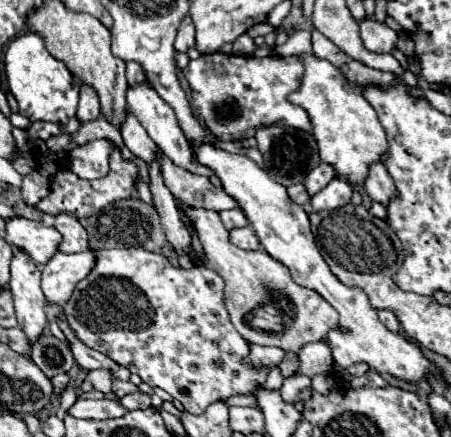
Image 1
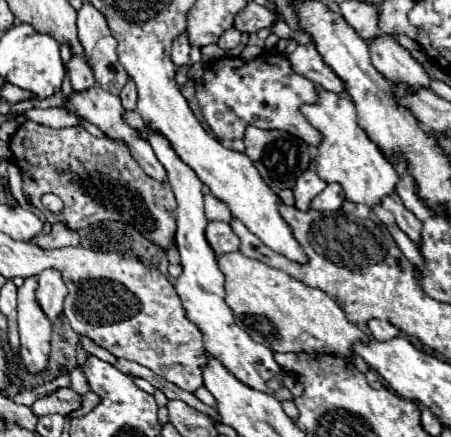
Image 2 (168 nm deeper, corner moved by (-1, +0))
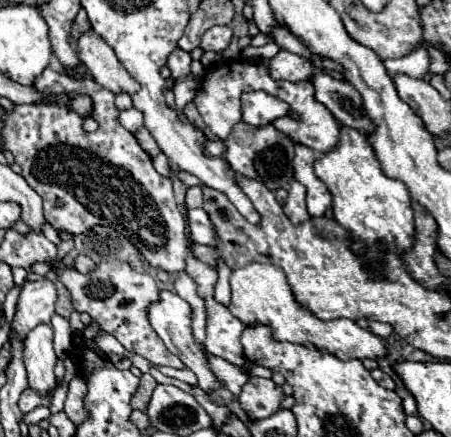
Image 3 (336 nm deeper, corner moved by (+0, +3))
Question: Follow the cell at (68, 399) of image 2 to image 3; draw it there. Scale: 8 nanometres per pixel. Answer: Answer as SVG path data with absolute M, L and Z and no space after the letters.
M27 388L21 398L19 398L19 408L23 414L31 412L37 406L51 406L51 394L47 396L39 396L39 392L35 392L33 388Z

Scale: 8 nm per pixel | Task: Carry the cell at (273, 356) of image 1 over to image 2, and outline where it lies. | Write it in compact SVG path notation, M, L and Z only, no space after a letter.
M148 131L148 141L158 161L166 169L168 185L172 187L178 203L176 243L182 255L182 275L176 279L176 293L186 311L186 319L200 329L204 347L208 347L208 351L212 351L212 355L216 355L228 367L228 371L232 371L242 383L248 383L248 387L264 393L272 393L268 391L266 381L280 371L280 365L274 361L272 351L268 347L254 343L250 335L236 325L232 309L226 305L224 298L225 276L218 269L212 251L208 251L208 243L204 243L204 223L208 221L204 217L204 205L202 205L202 183L200 179L196 179L196 173L186 163L180 163L180 159L176 159L176 153L172 151L172 147L168 147L168 143L164 143L164 139L160 139L160 135L152 135Z

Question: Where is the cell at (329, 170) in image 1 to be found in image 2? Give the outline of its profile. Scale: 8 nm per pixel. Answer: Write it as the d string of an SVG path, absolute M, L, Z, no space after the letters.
M306 171L304 175L300 175L300 179L294 183L292 191L294 191L294 207L300 211L306 211L310 207L310 201L326 187L326 183L314 173L314 171Z

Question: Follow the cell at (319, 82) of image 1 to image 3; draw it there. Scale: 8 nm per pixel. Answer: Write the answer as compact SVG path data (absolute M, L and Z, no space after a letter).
M341 124L337 146L319 156L315 162L315 174L329 186L329 192L333 194L335 220L351 232L353 240L359 240L359 244L353 244L353 250L361 254L363 248L375 244L377 240L391 242L399 254L411 248L415 228L407 186L399 180L387 178L381 172L373 148L361 132L355 132L355 128L343 128Z

